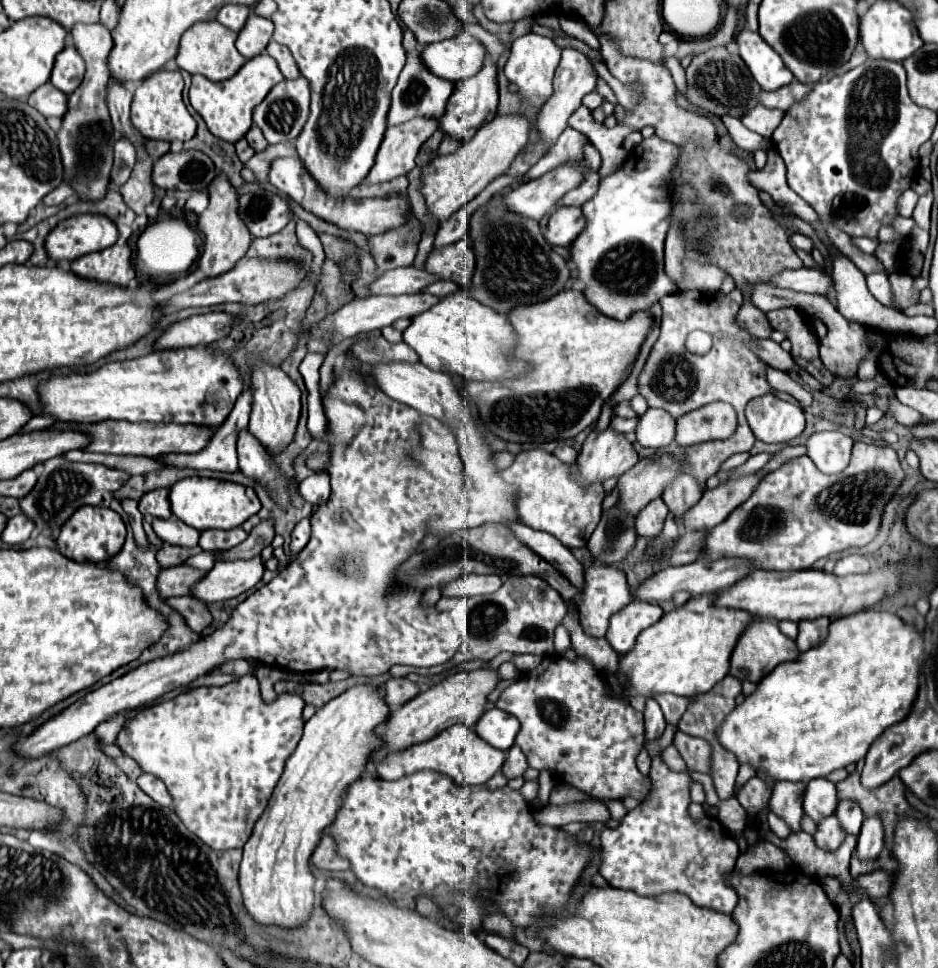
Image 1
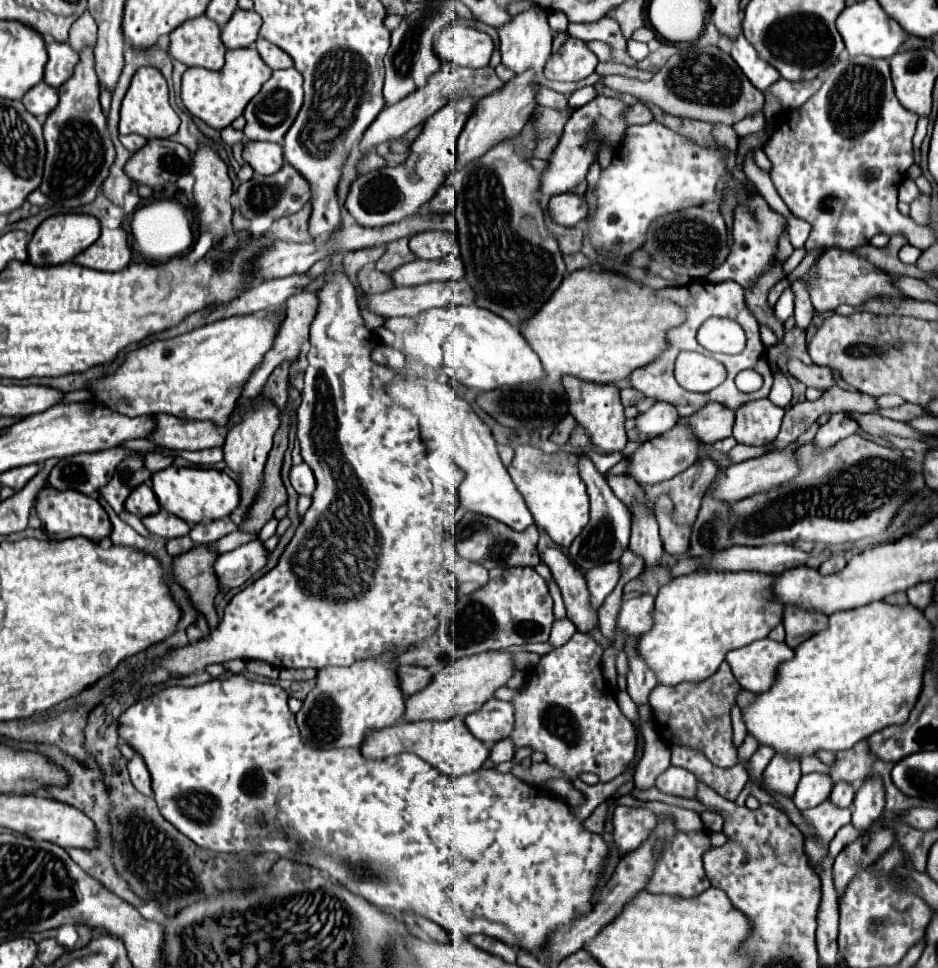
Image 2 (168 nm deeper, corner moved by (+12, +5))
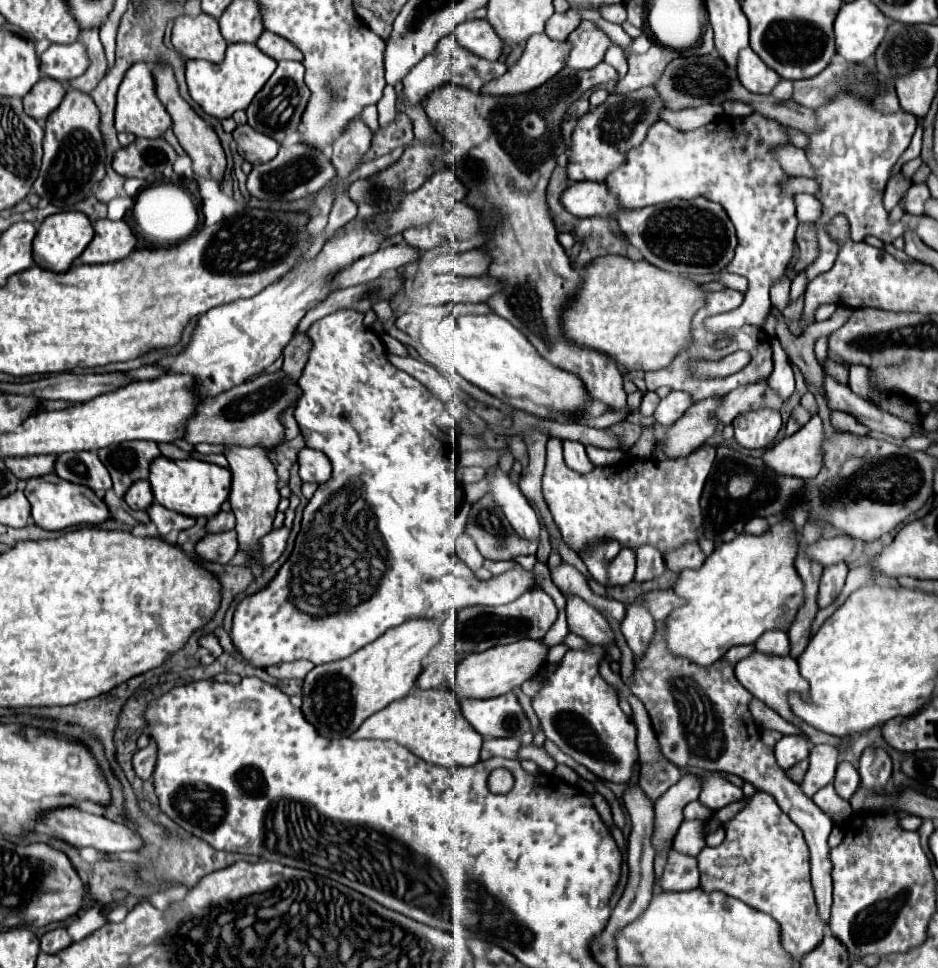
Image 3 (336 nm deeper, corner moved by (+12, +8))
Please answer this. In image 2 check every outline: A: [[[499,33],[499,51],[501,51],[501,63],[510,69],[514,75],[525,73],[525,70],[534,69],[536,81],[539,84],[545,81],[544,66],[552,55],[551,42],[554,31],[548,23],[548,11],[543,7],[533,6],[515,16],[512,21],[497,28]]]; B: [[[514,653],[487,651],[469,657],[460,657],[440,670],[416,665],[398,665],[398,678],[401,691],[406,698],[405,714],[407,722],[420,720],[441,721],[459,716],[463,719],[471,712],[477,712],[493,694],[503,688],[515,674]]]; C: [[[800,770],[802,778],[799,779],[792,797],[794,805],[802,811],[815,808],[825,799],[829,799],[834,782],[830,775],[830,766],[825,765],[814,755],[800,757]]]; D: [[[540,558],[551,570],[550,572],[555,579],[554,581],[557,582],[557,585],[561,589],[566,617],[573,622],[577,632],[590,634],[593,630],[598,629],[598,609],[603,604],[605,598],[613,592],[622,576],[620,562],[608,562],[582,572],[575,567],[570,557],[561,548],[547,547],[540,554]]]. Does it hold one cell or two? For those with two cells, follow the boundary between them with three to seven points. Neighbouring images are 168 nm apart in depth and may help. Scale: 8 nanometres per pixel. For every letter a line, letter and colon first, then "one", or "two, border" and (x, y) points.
A: one
B: two, border (435, 670), (427, 685), (406, 699)
C: two, border (829, 773), (813, 771), (802, 775)
D: two, border (583, 572), (585, 585), (589, 592), (589, 604), (597, 609)

